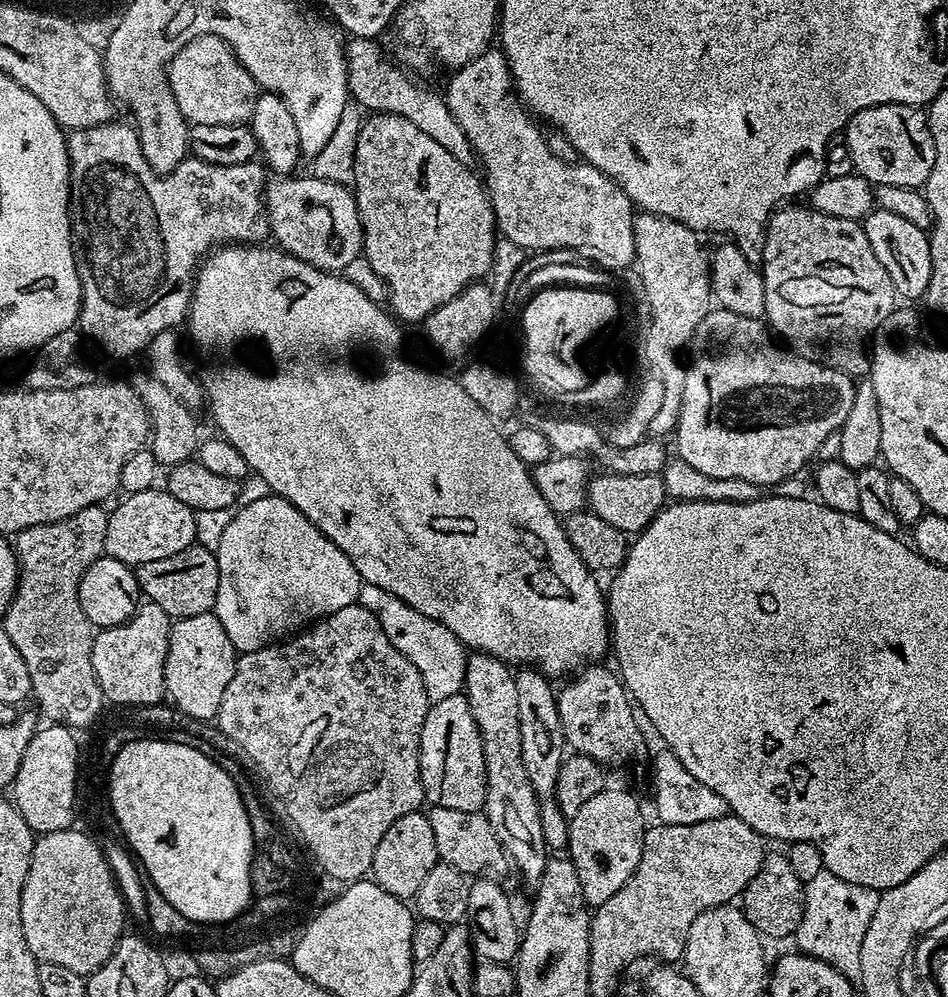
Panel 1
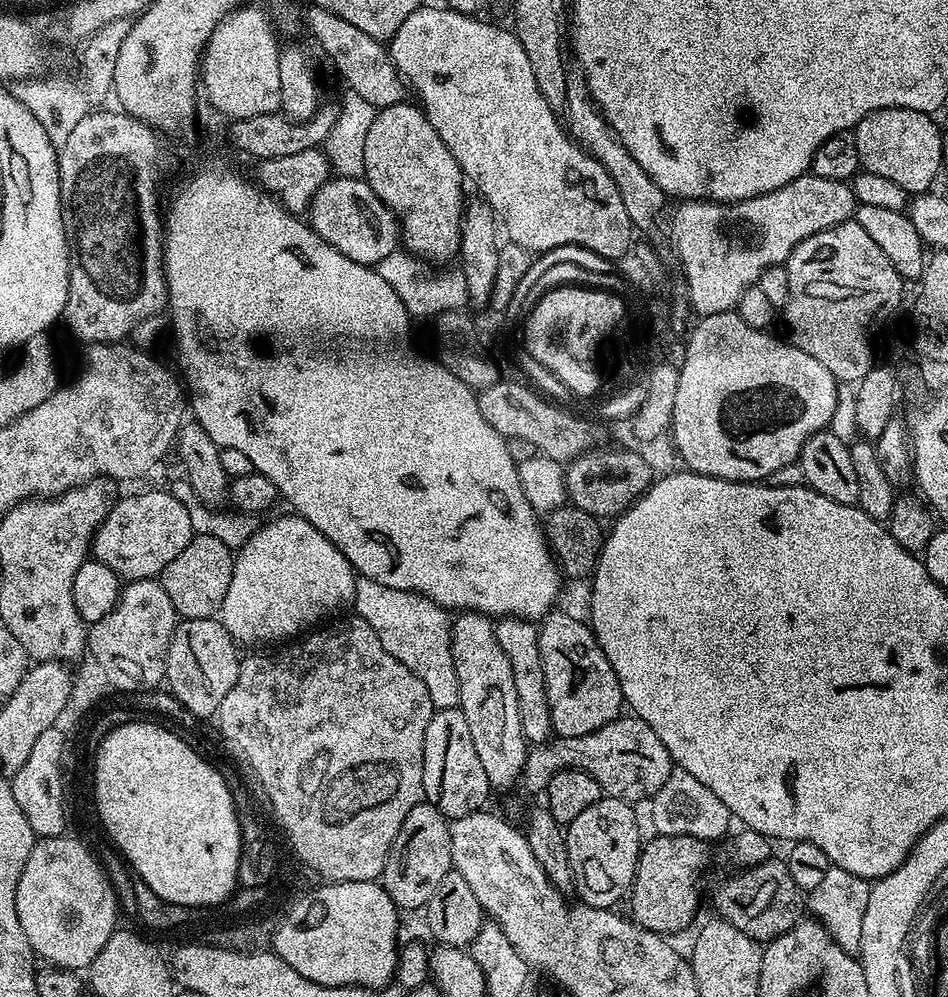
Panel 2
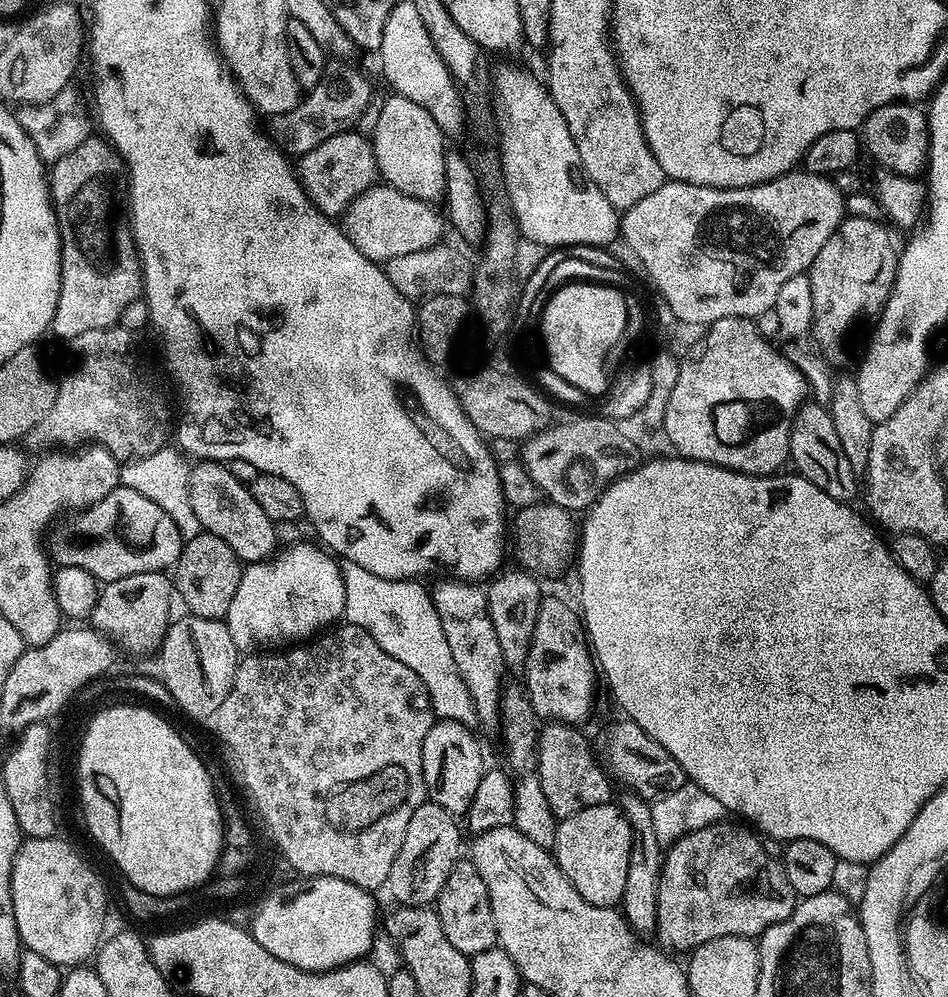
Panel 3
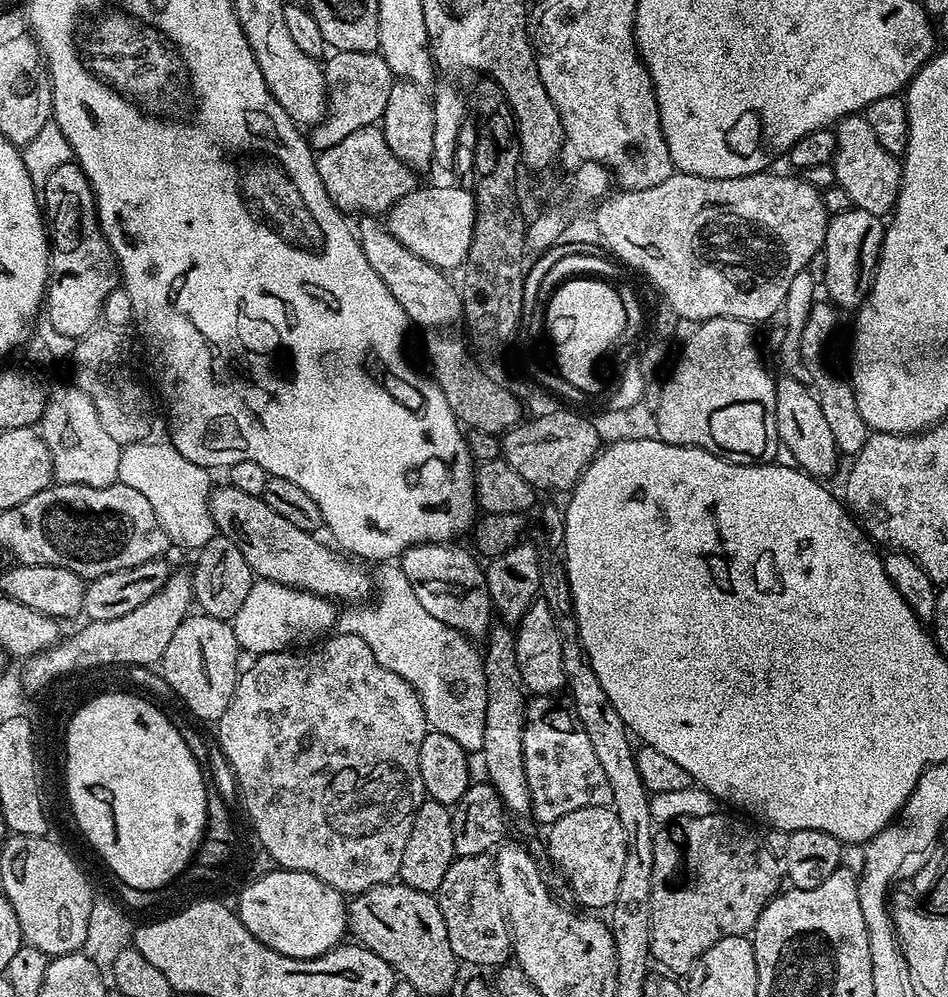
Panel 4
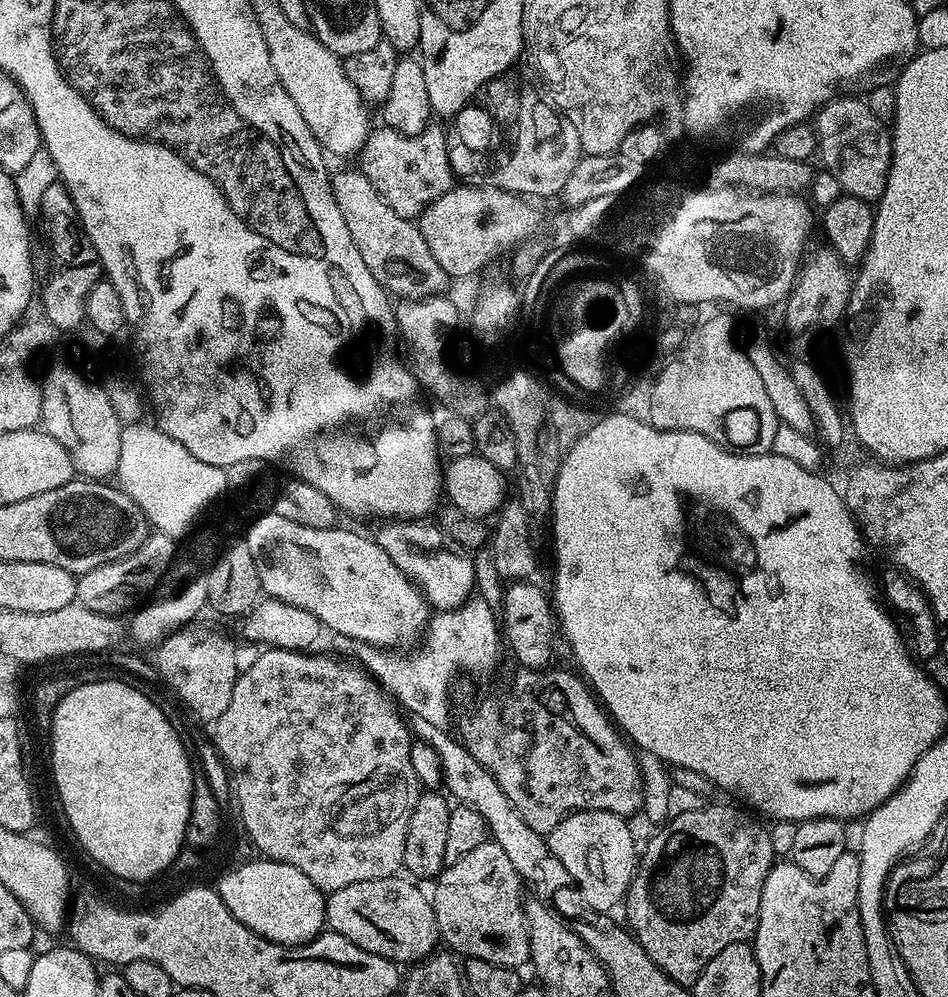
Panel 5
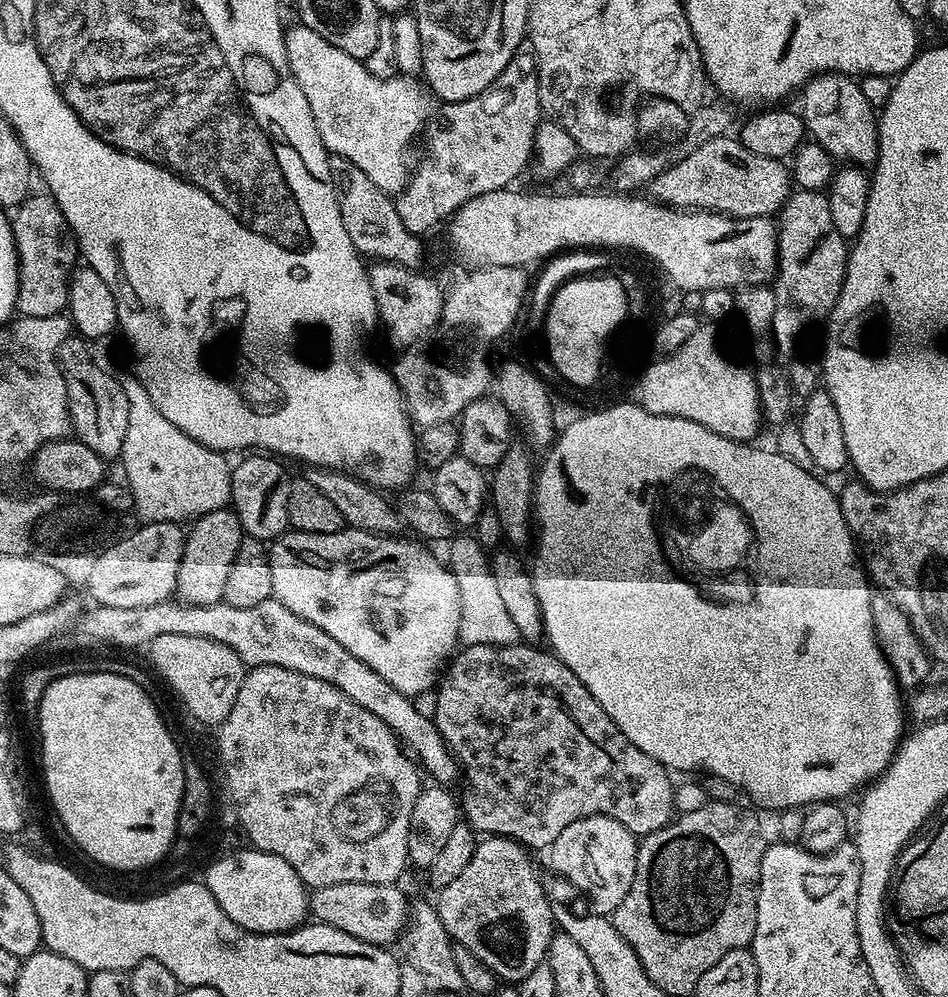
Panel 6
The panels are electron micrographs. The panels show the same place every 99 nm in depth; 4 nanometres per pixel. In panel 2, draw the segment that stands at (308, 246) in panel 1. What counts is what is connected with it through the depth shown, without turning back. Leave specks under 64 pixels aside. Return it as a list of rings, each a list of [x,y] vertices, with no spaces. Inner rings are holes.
[[[343,174],[337,175],[335,178],[328,179],[325,184],[319,188],[315,194],[312,195],[310,207],[307,209],[308,216],[306,215],[307,223],[311,224],[313,230],[319,234],[321,240],[326,241],[330,245],[334,245],[339,252],[346,254],[352,261],[356,261],[359,264],[367,264],[369,266],[376,266],[382,258],[386,258],[391,252],[397,251],[398,248],[398,220],[394,215],[391,208],[387,208],[385,204],[378,198],[378,194],[374,194],[374,190],[368,181],[363,178],[357,178],[355,175],[346,176]]]

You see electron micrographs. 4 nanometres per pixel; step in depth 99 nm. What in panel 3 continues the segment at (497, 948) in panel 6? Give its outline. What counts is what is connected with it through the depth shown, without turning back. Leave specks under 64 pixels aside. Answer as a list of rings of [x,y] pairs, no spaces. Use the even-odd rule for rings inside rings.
[[[461,859],[454,870],[450,870],[450,878],[446,878],[446,886],[442,886],[434,907],[442,922],[442,935],[448,939],[450,946],[454,946],[454,950],[471,958],[497,947],[490,894],[486,890],[486,882],[482,882],[482,874],[478,874],[471,859]]]

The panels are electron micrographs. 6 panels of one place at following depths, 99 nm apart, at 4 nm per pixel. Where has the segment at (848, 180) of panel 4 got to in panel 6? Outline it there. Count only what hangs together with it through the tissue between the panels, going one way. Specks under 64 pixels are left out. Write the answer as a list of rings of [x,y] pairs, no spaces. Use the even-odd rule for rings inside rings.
[[[820,73],[807,81],[800,98],[800,113],[805,131],[815,143],[822,145],[833,159],[842,158],[844,160],[841,161],[858,166],[870,166],[875,163],[879,140],[876,110],[870,106],[859,83],[853,77],[840,73]]]

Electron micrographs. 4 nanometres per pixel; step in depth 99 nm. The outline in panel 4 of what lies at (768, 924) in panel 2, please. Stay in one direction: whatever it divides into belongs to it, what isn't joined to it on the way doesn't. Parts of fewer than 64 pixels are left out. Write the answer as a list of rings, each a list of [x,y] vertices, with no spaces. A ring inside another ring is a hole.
[[[713,814],[706,818],[682,818],[674,820],[670,824],[665,824],[657,831],[656,841],[654,842],[654,878],[650,882],[650,922],[652,923],[652,960],[660,963],[661,969],[667,970],[672,974],[687,974],[692,971],[696,960],[714,946],[714,942],[722,942],[722,938],[731,936],[748,936],[752,927],[758,922],[762,910],[781,891],[782,884],[782,864],[774,858],[774,854],[768,849],[767,843],[760,840],[743,824],[740,820],[735,820],[732,816],[720,816]]]

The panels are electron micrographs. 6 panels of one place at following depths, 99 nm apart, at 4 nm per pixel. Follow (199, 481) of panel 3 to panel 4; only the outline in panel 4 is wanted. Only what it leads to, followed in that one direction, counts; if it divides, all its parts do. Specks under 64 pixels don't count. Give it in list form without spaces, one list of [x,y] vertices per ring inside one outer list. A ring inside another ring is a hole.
[[[225,483],[223,487],[213,487],[208,498],[208,509],[216,523],[217,533],[230,538],[230,542],[242,550],[242,558],[246,558],[259,579],[300,588],[316,596],[327,596],[333,602],[364,602],[369,599],[374,582],[369,573],[367,576],[359,568],[359,563],[353,562],[335,547],[327,548],[319,540],[319,535],[298,530],[294,522],[286,522],[286,518],[281,518],[275,510],[266,506],[263,498],[246,494],[233,484]]]

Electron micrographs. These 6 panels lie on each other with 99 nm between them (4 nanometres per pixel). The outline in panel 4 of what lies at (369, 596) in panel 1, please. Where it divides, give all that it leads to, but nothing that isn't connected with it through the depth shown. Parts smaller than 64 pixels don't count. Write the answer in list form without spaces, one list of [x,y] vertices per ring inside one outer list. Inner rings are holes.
[[[384,562],[377,568],[370,602],[345,607],[348,609],[336,617],[335,631],[358,634],[386,670],[394,670],[414,686],[431,731],[454,738],[469,754],[479,753],[486,734],[486,674],[481,649],[446,622],[438,622],[418,602],[399,563]]]

